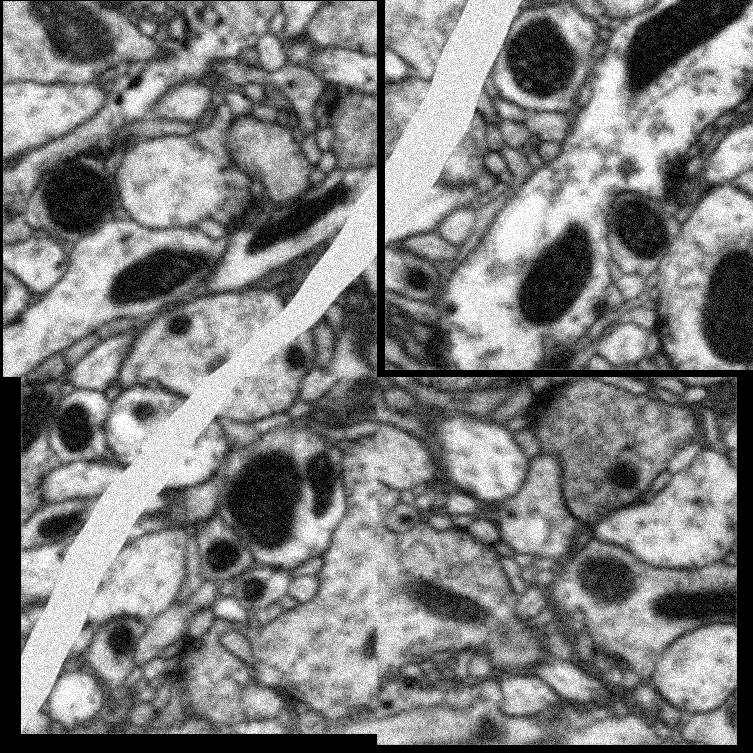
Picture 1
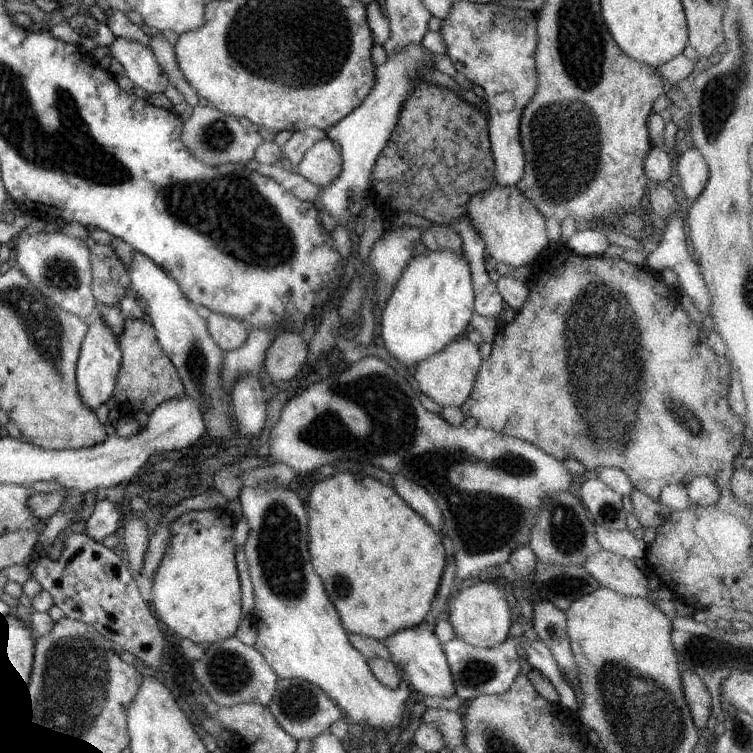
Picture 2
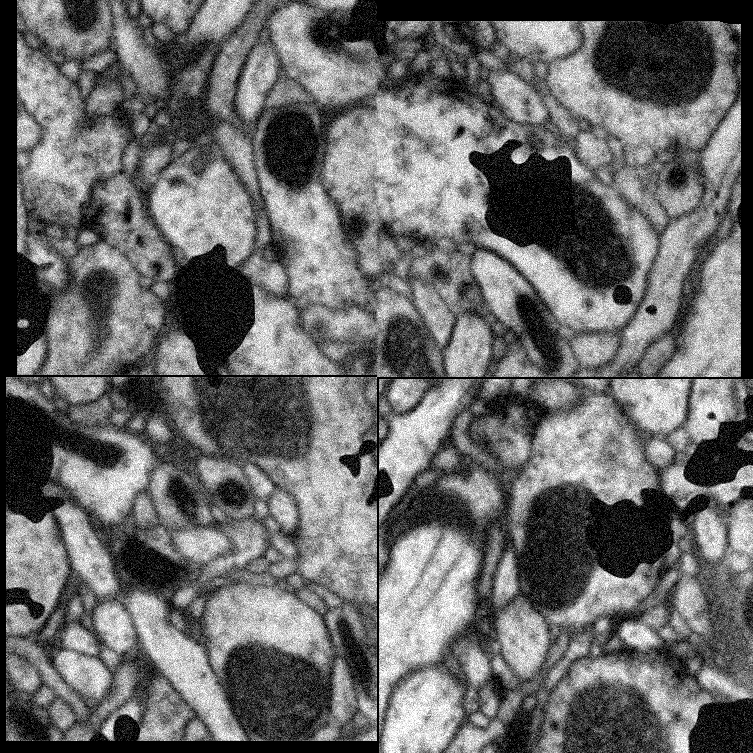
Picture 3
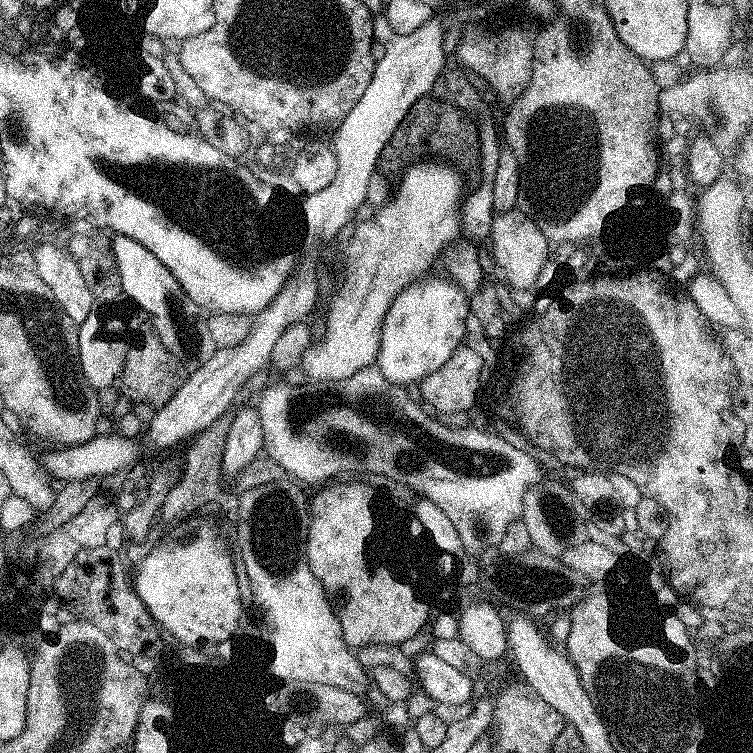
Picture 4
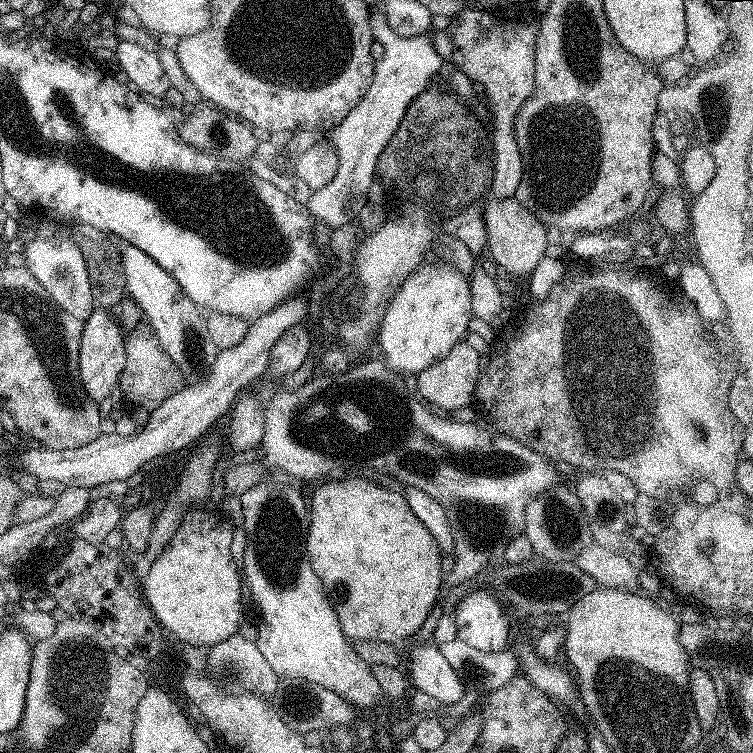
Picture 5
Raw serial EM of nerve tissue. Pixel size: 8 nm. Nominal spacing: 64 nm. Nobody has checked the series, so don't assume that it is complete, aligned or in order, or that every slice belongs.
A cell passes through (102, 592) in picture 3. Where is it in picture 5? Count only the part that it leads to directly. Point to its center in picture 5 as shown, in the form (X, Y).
(426, 509)

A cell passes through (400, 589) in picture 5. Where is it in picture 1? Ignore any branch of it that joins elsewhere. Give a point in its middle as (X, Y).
(201, 362)

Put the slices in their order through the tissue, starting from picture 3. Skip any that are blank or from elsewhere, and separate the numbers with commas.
3, 4, 5, 2, 1

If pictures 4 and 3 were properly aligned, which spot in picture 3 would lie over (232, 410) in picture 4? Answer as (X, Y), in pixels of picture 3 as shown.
(249, 32)

